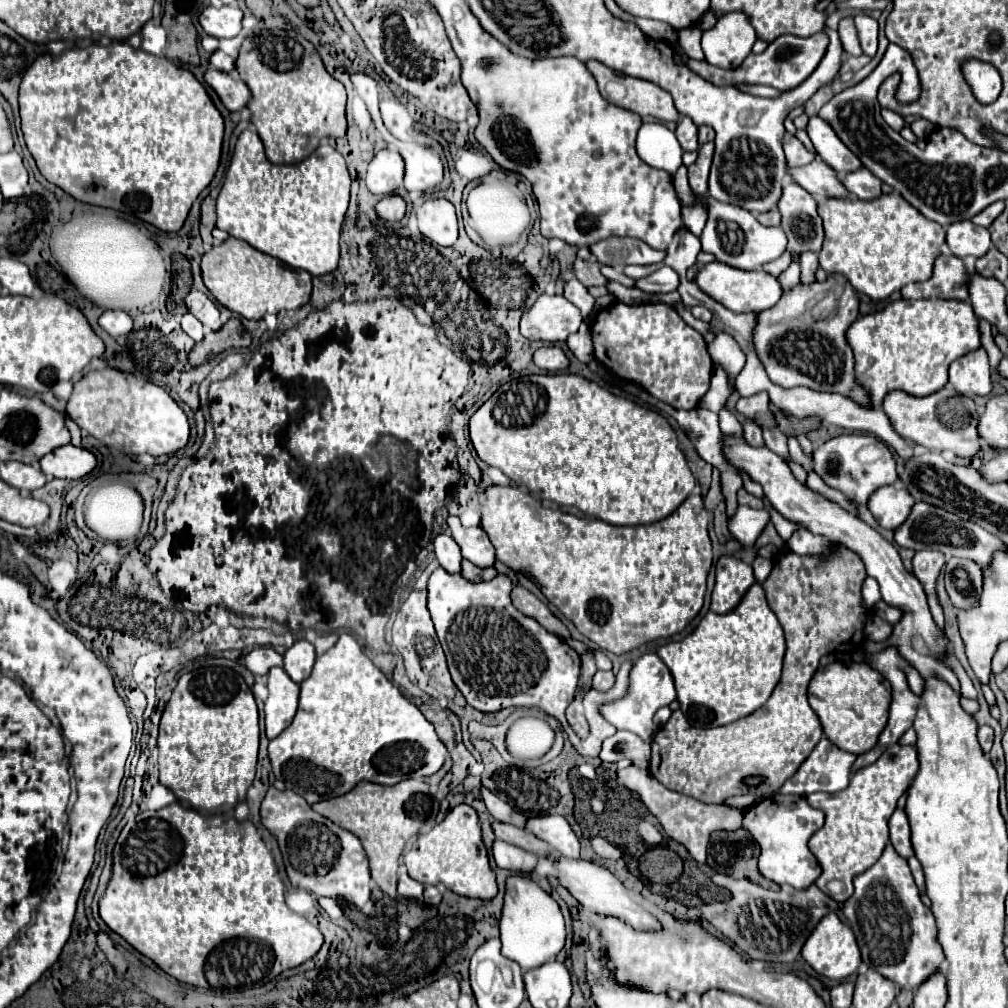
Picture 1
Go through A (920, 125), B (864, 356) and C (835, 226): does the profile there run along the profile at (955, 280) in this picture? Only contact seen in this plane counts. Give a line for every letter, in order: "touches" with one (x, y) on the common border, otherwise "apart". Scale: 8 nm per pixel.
A: apart
B: touches (935, 298)
C: touches (925, 280)

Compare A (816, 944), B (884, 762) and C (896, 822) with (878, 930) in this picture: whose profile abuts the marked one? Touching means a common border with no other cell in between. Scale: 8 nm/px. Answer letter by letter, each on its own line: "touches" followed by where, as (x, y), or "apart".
A: touches (856, 941)
B: touches (863, 872)
C: touches (897, 852)

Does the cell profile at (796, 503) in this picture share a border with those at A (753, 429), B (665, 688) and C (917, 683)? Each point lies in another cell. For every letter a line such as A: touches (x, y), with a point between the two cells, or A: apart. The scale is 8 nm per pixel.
A: touches (752, 445)
B: apart
C: touches (918, 672)

